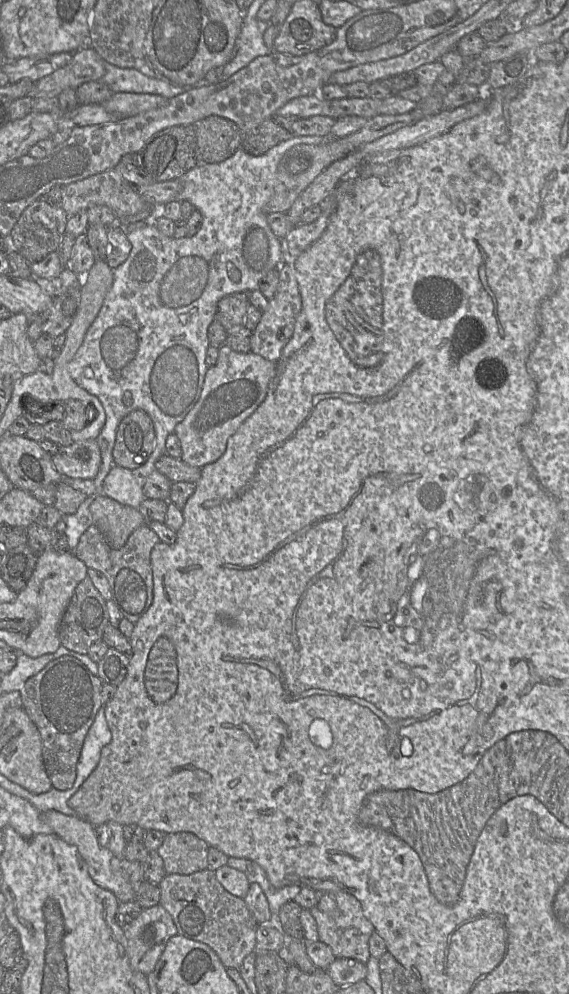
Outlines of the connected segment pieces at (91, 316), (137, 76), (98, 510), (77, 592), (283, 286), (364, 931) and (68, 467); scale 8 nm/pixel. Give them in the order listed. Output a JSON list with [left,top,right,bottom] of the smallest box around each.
[[54,260,113,373],[98,61,185,100],[90,496,145,549],[59,575,109,654],[251,259,302,362],[310,892,375,964],[52,440,101,480]]

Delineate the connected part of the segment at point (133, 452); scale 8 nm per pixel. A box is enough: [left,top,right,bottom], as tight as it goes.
[113,409,156,470]

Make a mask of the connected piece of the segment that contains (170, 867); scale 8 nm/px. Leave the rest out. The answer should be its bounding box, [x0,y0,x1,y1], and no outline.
[158,832,209,874]

